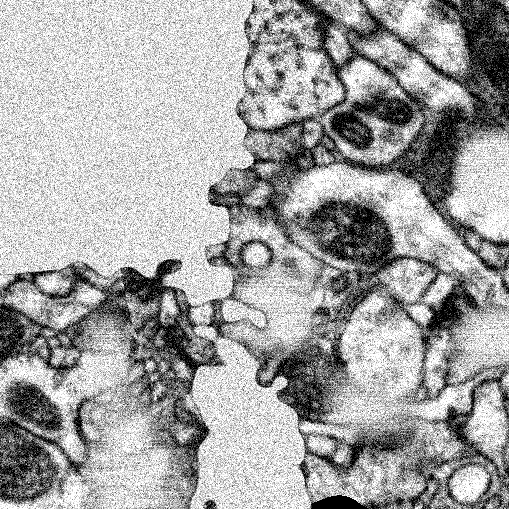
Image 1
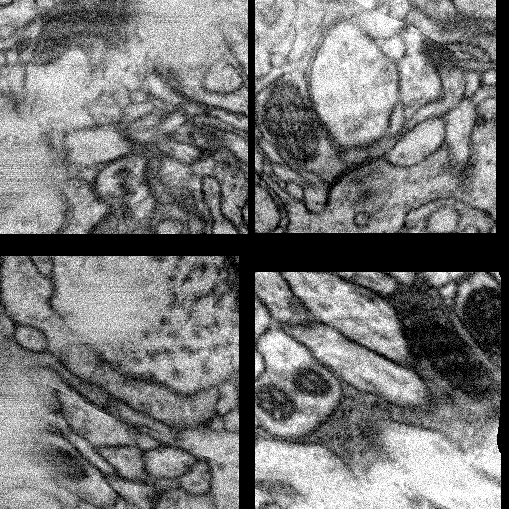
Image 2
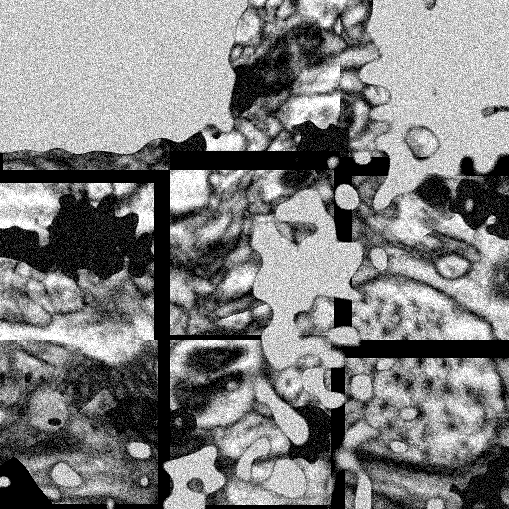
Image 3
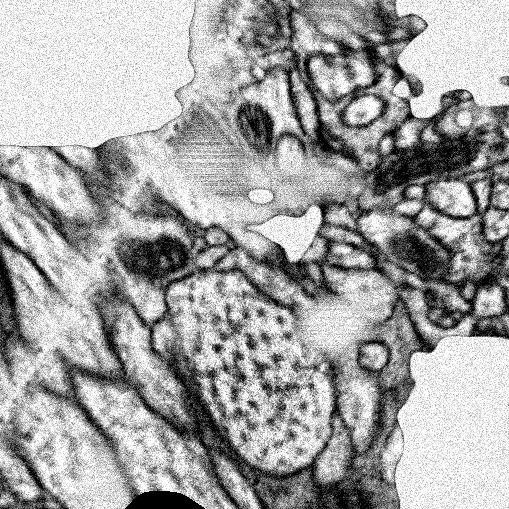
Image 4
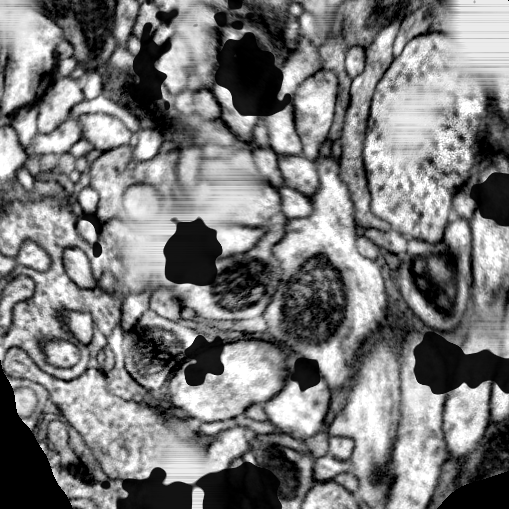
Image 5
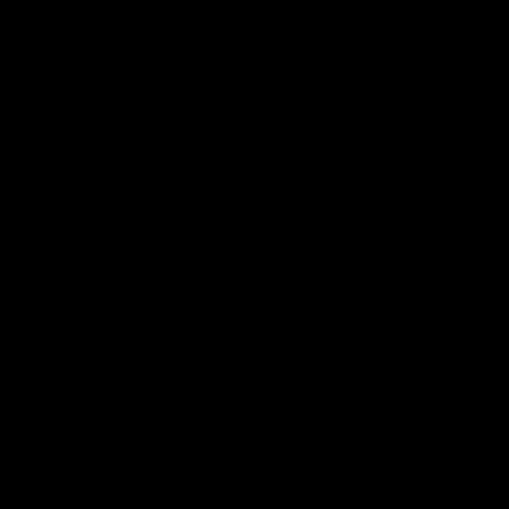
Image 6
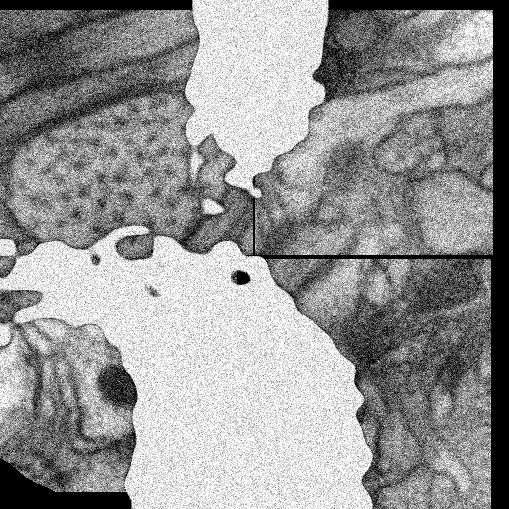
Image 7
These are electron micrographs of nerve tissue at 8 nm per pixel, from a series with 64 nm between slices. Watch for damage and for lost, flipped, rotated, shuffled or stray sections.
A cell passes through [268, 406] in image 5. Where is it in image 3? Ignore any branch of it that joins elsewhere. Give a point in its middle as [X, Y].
[64, 295]

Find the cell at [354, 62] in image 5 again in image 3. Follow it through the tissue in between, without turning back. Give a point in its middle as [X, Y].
[449, 266]

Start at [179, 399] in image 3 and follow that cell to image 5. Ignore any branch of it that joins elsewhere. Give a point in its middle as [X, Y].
[432, 288]

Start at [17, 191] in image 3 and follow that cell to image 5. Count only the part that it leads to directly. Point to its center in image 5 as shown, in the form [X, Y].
[214, 384]

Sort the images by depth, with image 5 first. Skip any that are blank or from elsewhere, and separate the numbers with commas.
5, 4, 2, 1, 7, 3

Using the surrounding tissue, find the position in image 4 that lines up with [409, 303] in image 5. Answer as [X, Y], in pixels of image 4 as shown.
[157, 225]

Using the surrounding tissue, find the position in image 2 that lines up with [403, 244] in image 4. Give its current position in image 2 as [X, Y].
[62, 459]

